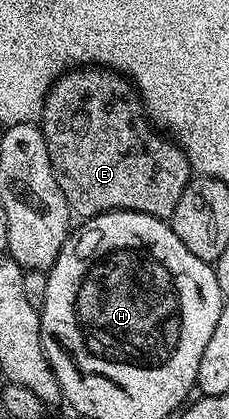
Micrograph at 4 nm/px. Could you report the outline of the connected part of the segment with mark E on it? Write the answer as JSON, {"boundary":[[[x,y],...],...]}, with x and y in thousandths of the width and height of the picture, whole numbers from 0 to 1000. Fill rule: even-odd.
{"boundary":[[[367,158],[293,167],[236,196],[236,208],[210,220],[192,239],[192,258],[175,284],[192,344],[210,344],[210,382],[227,391],[227,420],[245,420],[245,439],[262,439],[262,458],[279,458],[279,477],[306,489],[310,513],[345,523],[415,520],[428,511],[467,511],[493,501],[572,501],[642,511],[668,520],[734,525],[751,506],[769,506],[769,487],[786,468],[803,468],[803,449],[830,434],[838,408],[830,384],[812,379],[812,360],[773,339],[747,334],[721,317],[694,315],[672,294],[638,277],[638,255],[620,248],[620,234],[585,212],[585,198],[541,177],[507,167],[472,167],[441,158]]]}

